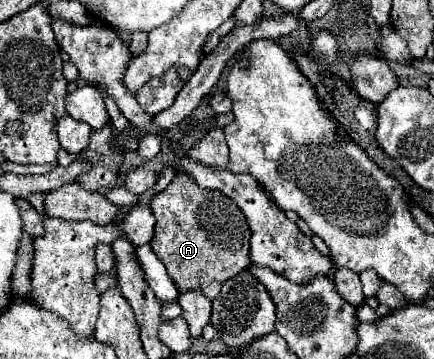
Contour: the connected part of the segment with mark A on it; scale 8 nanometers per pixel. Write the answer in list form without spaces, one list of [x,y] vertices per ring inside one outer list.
[[[180,172],[168,184],[166,190],[152,196],[150,210],[156,218],[154,238],[152,238],[150,246],[156,252],[156,256],[164,262],[170,278],[174,280],[174,284],[180,292],[200,290],[208,300],[214,300],[214,296],[220,292],[222,284],[228,278],[240,274],[244,268],[250,266],[250,228],[246,224],[244,214],[224,194],[200,188],[196,184],[196,180],[192,176],[188,176],[186,172]]]

